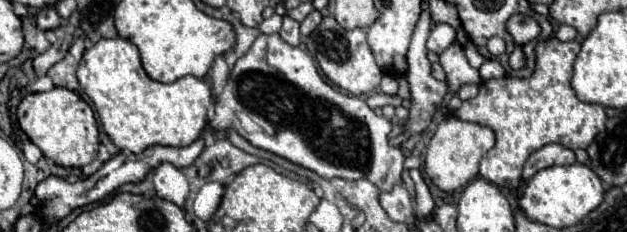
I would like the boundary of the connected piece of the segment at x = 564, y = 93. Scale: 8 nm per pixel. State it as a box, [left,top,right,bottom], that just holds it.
[441,38,607,192]

